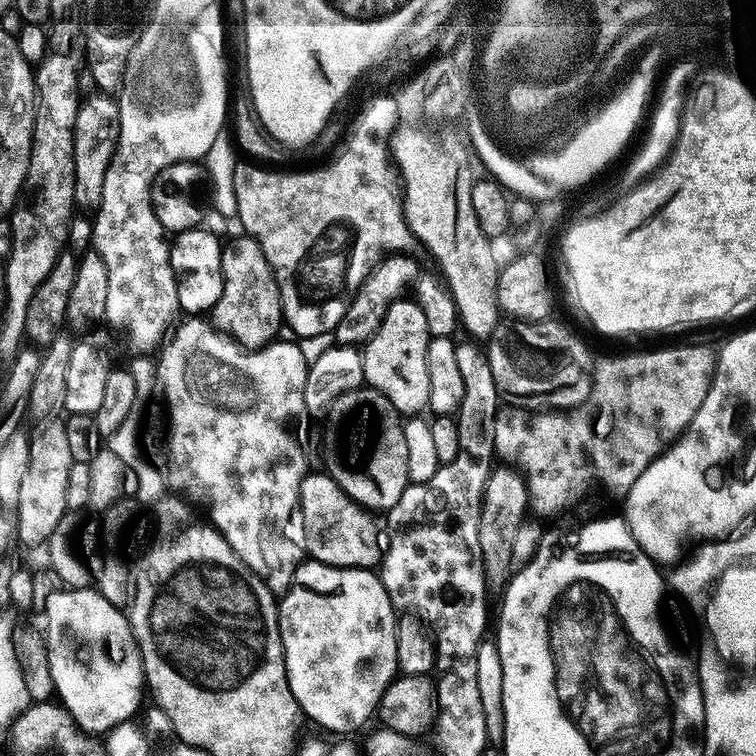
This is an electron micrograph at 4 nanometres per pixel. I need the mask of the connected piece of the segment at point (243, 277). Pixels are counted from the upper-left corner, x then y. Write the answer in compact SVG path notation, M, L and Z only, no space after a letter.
M239 234L222 248L222 298L212 307L210 323L217 332L235 340L241 348L255 350L273 343L284 324L278 282L262 246L252 236Z

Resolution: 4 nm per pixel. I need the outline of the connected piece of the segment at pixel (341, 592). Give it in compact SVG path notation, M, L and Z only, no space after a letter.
M314 559L301 563L292 579L292 585L288 591L283 593L279 601L280 609L280 633L282 634L282 646L284 647L284 657L286 658L286 674L290 682L290 690L298 702L301 713L308 716L316 724L321 724L324 728L329 728L336 734L352 734L355 728L360 728L368 719L373 719L377 711L383 692L390 686L392 681L398 676L400 662L398 660L398 638L396 637L396 626L398 623L397 609L392 607L392 602L384 589L384 582L380 580L375 571L367 568L335 568L329 564L319 564Z

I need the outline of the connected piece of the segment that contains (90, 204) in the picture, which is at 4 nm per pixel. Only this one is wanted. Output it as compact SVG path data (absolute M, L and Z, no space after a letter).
M95 94L81 103L74 122L74 194L75 207L95 210L102 202L102 186L106 170L116 149L116 134L120 126L120 106L111 95Z

